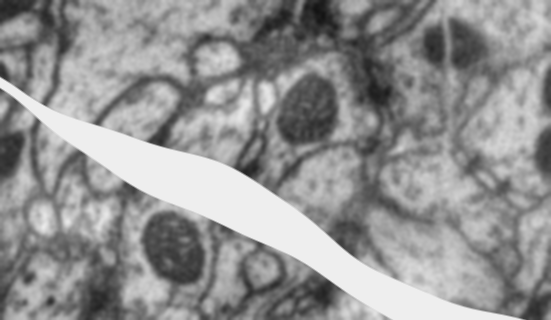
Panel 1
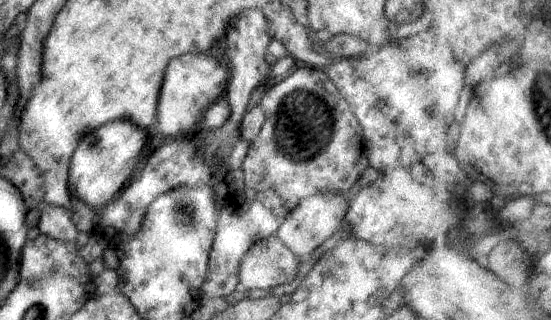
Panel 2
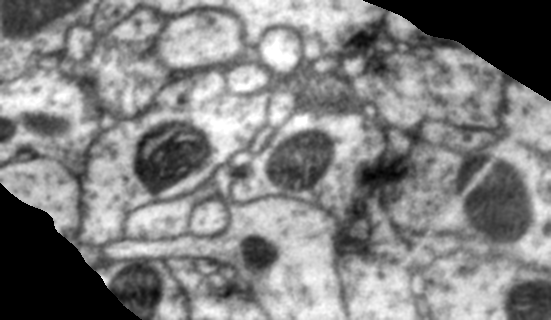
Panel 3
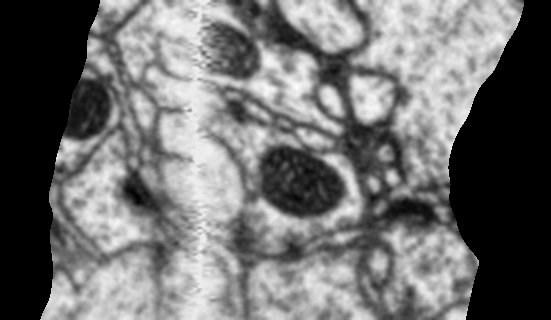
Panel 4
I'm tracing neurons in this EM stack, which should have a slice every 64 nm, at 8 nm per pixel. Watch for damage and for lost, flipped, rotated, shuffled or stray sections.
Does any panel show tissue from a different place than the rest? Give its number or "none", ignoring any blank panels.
none

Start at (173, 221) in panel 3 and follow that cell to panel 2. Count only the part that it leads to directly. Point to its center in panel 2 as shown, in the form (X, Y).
(245, 222)

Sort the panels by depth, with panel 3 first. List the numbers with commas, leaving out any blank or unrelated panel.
3, 1, 4, 2

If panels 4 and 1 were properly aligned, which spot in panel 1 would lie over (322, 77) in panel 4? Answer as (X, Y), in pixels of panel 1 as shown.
(201, 104)

